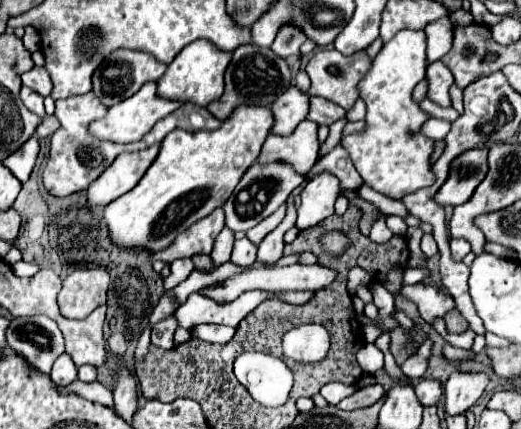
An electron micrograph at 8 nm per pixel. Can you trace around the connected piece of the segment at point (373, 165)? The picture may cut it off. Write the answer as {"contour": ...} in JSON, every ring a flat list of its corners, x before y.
{"contour":[[403,29,373,59,373,67,359,81,359,97,367,105,365,129,341,139,363,183,385,197,401,201,407,193,433,185,431,153,435,141,421,135,421,125,429,119,425,111,413,101,415,85,425,77,425,33]]}

